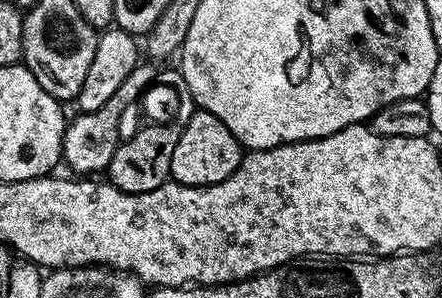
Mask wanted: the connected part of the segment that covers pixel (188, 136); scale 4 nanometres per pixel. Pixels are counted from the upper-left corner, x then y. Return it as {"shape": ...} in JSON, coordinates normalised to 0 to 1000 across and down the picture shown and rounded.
{"shape":[[[441,366],[439,386],[421,409],[421,426],[410,426],[403,480],[389,510],[389,550],[385,554],[385,597],[410,624],[486,624],[491,611],[505,611],[534,560],[548,554],[552,493],[507,430],[507,416],[489,389],[480,389],[466,369]]]}

